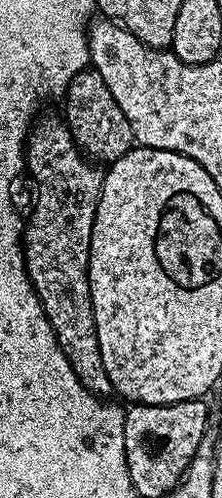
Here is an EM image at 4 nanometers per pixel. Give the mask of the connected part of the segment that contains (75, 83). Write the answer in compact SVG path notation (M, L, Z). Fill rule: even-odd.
M87 69L72 77L64 92L65 99L64 122L69 127L76 145L87 159L109 165L124 157L136 146L132 125L128 125L128 117L124 117L124 109L116 105L116 97L112 97L108 84L104 81L104 77L100 77L98 71Z

